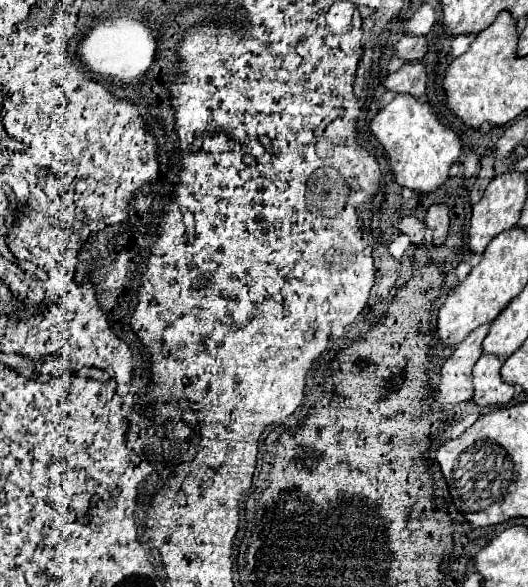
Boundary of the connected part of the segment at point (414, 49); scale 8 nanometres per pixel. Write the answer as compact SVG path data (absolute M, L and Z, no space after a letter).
M401 37L393 45L393 57L401 61L419 61L427 53L427 37Z

